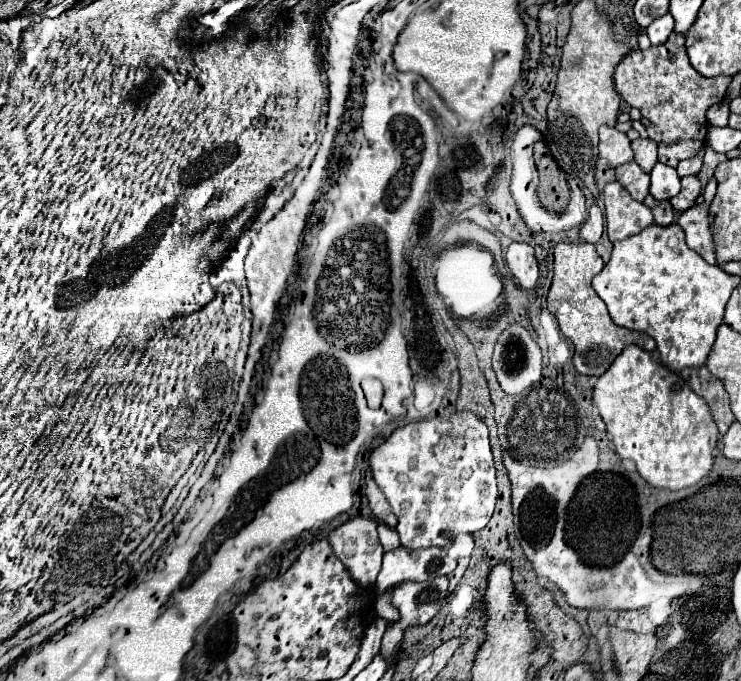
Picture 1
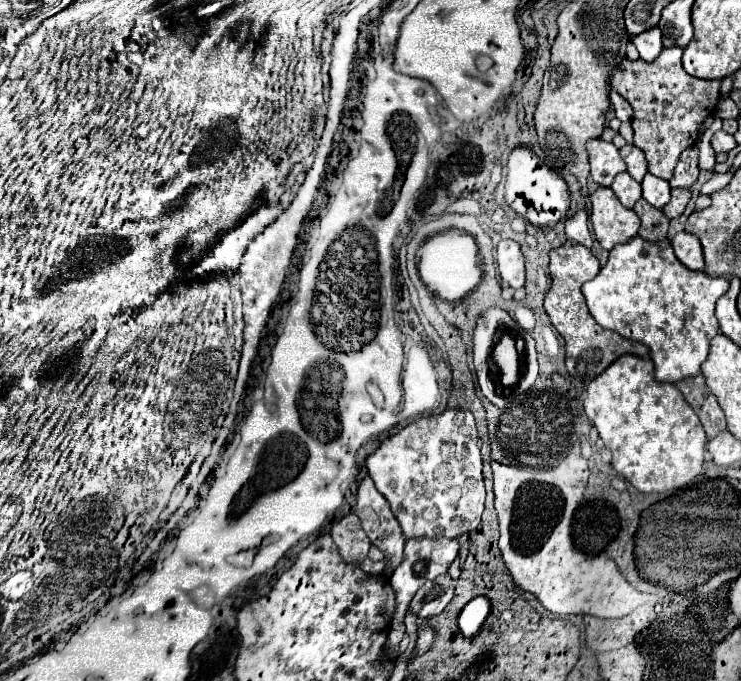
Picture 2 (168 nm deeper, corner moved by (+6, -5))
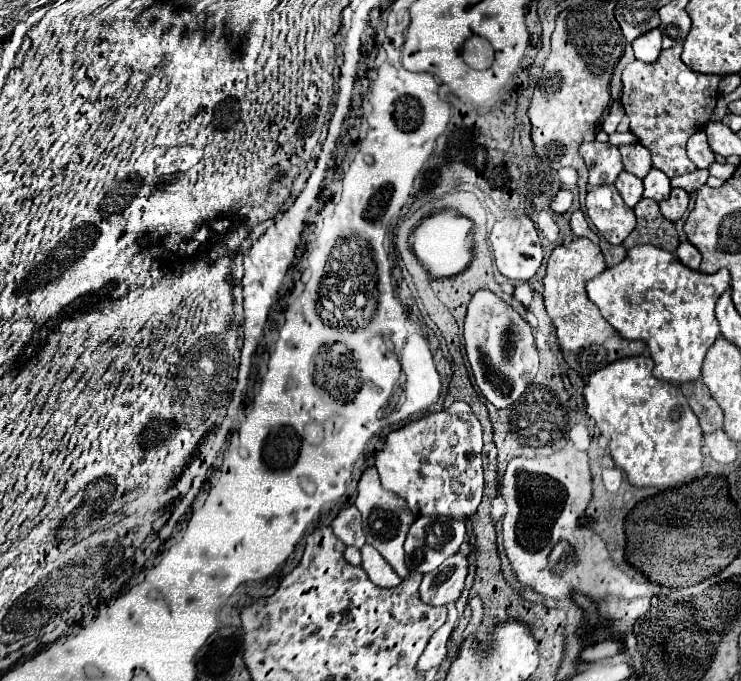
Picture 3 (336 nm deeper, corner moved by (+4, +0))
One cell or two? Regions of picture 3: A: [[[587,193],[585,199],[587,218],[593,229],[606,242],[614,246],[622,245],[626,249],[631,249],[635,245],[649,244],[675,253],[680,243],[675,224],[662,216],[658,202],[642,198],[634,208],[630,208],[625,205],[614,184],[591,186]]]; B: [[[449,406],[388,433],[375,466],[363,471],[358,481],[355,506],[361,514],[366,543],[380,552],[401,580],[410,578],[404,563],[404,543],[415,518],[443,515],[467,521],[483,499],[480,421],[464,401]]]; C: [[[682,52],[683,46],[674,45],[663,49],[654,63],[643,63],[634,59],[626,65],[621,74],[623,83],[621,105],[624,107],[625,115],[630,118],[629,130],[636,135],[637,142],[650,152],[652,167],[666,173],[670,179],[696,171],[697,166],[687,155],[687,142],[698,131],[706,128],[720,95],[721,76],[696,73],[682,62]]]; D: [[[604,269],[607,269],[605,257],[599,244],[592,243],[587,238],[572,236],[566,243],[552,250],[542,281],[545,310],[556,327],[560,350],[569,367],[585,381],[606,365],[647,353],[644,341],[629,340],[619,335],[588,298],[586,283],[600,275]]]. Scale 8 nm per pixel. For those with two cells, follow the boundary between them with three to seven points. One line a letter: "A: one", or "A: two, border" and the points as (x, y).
A: two, border (633, 208), (636, 223), (622, 244)
B: two, border (375, 465), (380, 483), (387, 490), (395, 492), (405, 502), (409, 511), (415, 517)
C: one
D: one

